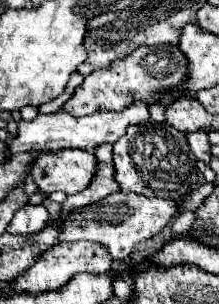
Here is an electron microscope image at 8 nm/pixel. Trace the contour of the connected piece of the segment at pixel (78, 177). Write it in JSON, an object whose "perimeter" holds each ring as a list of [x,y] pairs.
{"perimeter":[[[63,149],[55,153],[41,153],[31,163],[29,175],[37,183],[39,191],[53,193],[79,193],[83,191],[91,179],[95,177],[97,161],[89,151],[79,149]]]}

